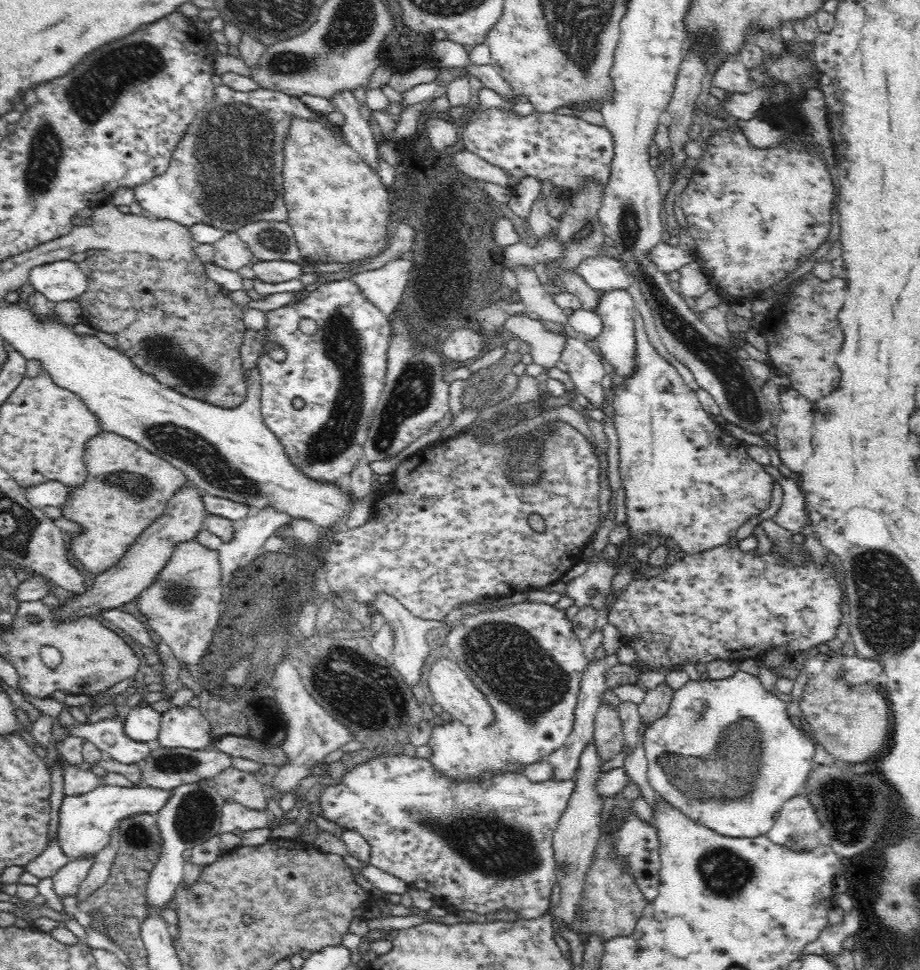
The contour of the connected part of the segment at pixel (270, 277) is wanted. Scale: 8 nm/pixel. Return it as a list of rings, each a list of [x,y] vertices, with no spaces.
[[[259,261],[251,266],[255,278],[276,284],[300,284],[301,276],[307,273],[301,264],[290,261]]]

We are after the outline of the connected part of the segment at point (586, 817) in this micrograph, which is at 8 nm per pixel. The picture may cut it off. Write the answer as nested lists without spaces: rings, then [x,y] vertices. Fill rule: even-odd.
[[[586,746],[582,758],[580,758],[580,772],[576,782],[576,792],[570,802],[570,808],[562,814],[560,826],[554,832],[554,848],[556,848],[556,862],[558,866],[590,866],[594,858],[594,850],[600,844],[600,838],[604,834],[604,820],[602,814],[608,812],[604,800],[606,797],[599,792],[599,782],[610,769],[605,758],[598,758],[599,750],[596,746]],[[598,788],[598,790],[596,790]]]

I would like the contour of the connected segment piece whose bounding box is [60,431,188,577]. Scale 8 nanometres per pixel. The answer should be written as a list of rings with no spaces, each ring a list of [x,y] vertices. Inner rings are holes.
[[[104,431],[88,442],[85,464],[89,474],[87,482],[76,487],[68,487],[66,504],[60,509],[66,519],[78,523],[82,528],[79,534],[70,536],[74,557],[87,572],[97,577],[108,574],[110,570],[116,570],[124,562],[127,552],[137,540],[165,513],[170,498],[188,484],[185,473],[176,466],[151,454],[132,440]]]

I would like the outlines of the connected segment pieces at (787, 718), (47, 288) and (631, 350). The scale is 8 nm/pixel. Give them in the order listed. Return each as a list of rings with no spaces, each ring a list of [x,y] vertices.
[[[744,671],[729,676],[727,679],[701,679],[690,681],[675,692],[670,710],[662,718],[655,720],[641,736],[645,747],[646,758],[649,760],[648,780],[654,790],[667,800],[674,808],[688,815],[690,819],[703,827],[708,827],[722,836],[729,838],[750,838],[767,836],[775,825],[775,818],[781,811],[783,804],[802,794],[808,774],[815,767],[814,755],[816,747],[808,737],[800,731],[798,722],[788,714],[787,702],[772,694],[762,685],[757,676]]]
[[[57,260],[29,271],[32,286],[54,302],[76,301],[88,290],[89,279],[72,261]]]
[[[611,290],[599,298],[595,313],[603,320],[604,332],[596,339],[596,344],[604,358],[612,363],[620,376],[630,377],[634,372],[636,341],[635,341],[635,315],[636,303],[627,290]]]

